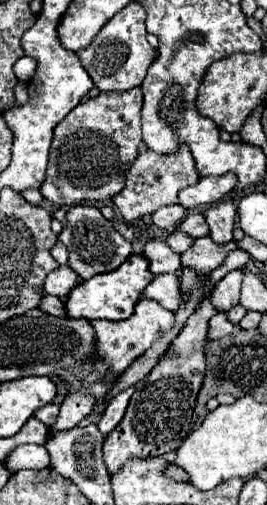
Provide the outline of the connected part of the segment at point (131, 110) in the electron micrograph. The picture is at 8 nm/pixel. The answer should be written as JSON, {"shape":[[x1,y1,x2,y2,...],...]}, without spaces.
{"shape":[[142,90,102,92,78,104,54,130,42,196,56,206,76,206,80,202,110,200,124,188,126,172,138,156]]}

